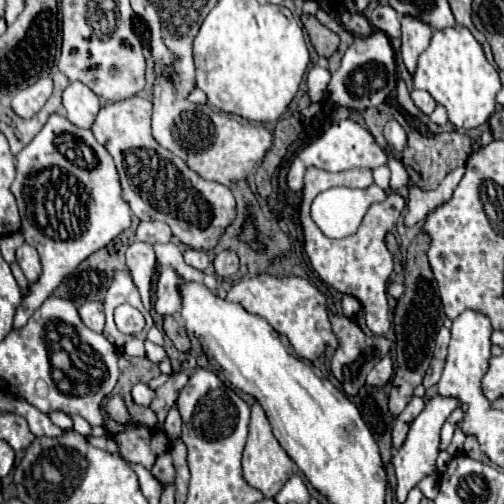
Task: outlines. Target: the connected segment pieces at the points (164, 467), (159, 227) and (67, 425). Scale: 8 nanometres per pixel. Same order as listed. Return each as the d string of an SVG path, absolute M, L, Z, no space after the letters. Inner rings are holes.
M163 452L157 456L153 468L151 468L151 474L161 482L161 484L171 484L175 480L175 468L173 468L173 462L171 462L171 456L169 452Z
M143 220L137 226L137 240L149 242L149 244L169 242L171 240L171 228L159 220Z
M55 411L48 414L51 421L60 427L61 429L71 429L73 428L73 421L72 419L67 416L64 412Z

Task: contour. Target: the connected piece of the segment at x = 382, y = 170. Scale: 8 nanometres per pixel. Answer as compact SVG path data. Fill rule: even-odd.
M377 166L377 168L373 170L375 184L377 184L377 186L381 186L383 190L389 190L389 176L391 176L391 172L389 172L389 168L387 168L387 166Z

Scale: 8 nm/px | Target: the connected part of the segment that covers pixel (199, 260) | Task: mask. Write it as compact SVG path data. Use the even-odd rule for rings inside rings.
M187 248L185 250L185 262L197 270L205 270L209 266L209 256L203 252L203 250L193 250L193 248Z

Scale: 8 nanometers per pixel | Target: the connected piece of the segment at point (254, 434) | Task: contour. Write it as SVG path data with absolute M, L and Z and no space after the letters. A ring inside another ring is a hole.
M255 402L251 406L251 424L249 424L249 438L243 450L243 478L247 480L247 484L251 484L253 488L261 490L265 498L273 498L283 484L297 474L297 466L295 462L287 456L287 452L279 446L279 442L275 440L273 432L271 432L271 424L263 412L263 408Z

